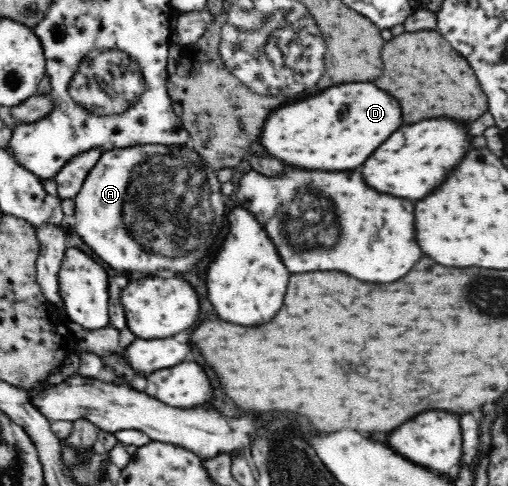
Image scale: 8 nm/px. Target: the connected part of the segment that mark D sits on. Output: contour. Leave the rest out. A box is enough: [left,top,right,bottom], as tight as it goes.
[259,82,401,172]

